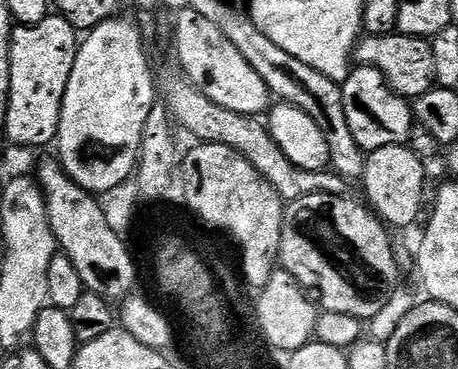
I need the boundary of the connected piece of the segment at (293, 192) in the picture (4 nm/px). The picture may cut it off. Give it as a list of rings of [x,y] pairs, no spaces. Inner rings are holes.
[[[187,82],[176,84],[169,90],[168,108],[172,111],[168,111],[171,119],[177,125],[180,123],[190,135],[197,136],[195,138],[197,141],[230,146],[230,150],[246,157],[254,166],[254,170],[258,170],[258,174],[262,174],[262,178],[266,178],[266,182],[270,182],[274,191],[285,201],[291,202],[316,193],[341,197],[345,195],[346,184],[341,177],[328,170],[311,172],[294,166],[294,162],[290,162],[290,158],[286,158],[286,154],[282,154],[278,142],[274,142],[271,132],[263,123],[257,122],[251,116],[231,112],[210,102],[210,98],[197,92]]]

